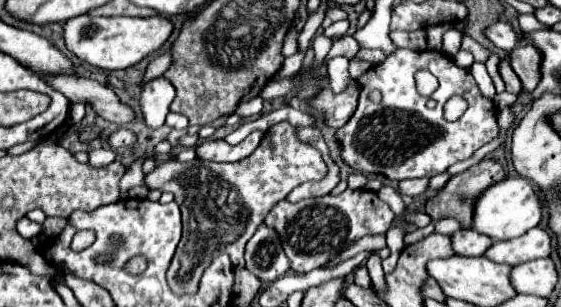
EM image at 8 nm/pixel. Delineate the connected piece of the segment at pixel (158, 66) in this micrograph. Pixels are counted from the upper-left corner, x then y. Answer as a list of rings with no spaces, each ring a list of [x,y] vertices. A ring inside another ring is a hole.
[[[165,52],[165,54],[161,54],[159,58],[155,58],[155,60],[149,64],[149,68],[147,68],[143,80],[147,82],[147,80],[151,80],[151,78],[161,76],[161,74],[169,68],[169,62],[171,62],[171,52]]]

